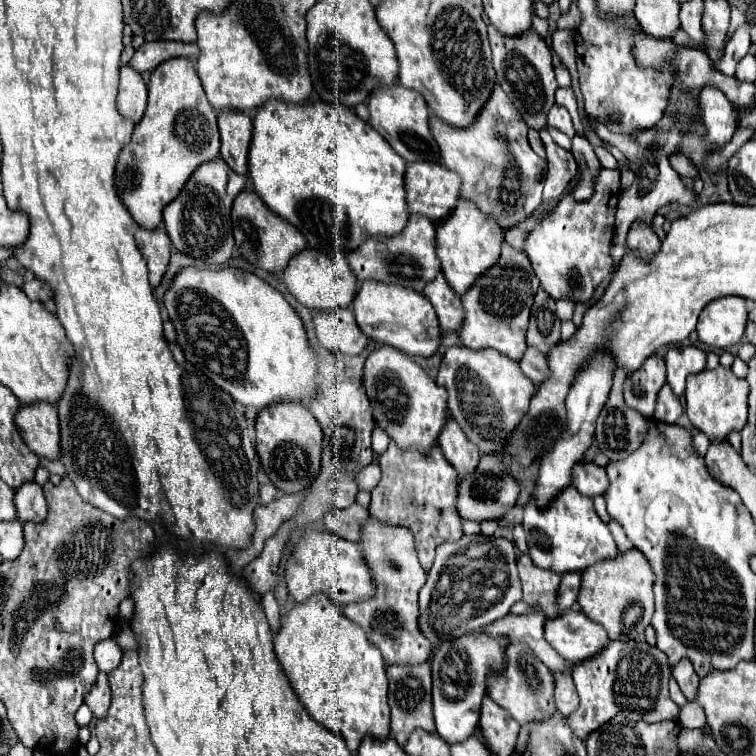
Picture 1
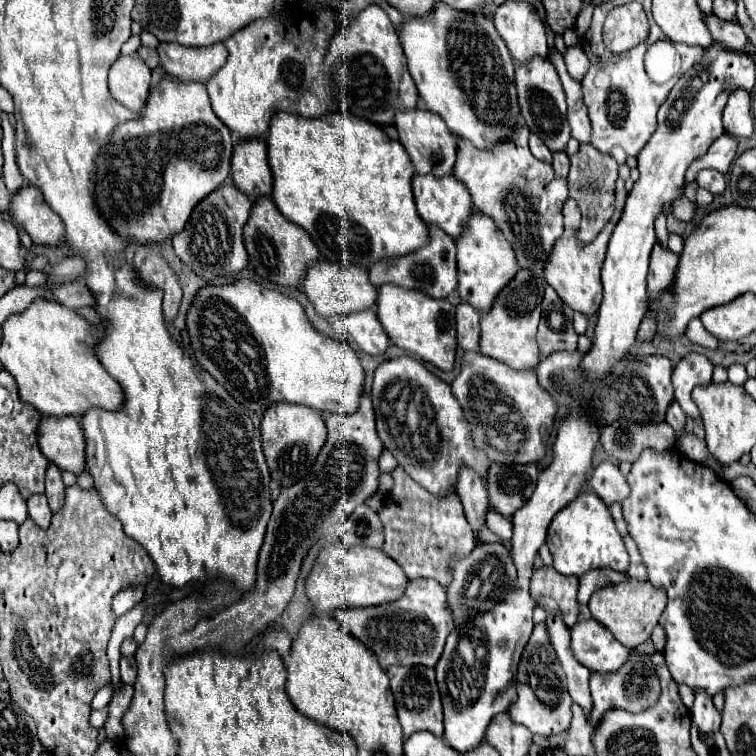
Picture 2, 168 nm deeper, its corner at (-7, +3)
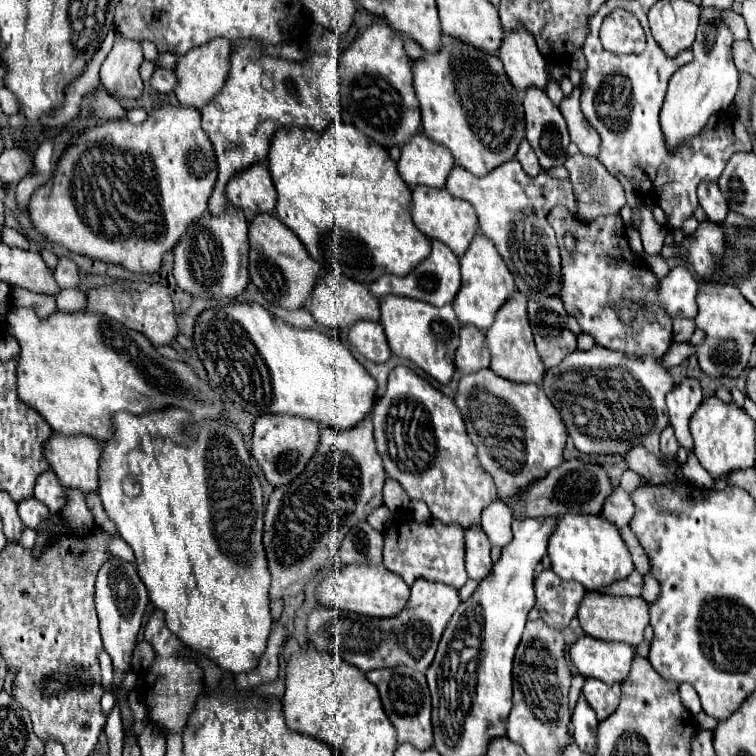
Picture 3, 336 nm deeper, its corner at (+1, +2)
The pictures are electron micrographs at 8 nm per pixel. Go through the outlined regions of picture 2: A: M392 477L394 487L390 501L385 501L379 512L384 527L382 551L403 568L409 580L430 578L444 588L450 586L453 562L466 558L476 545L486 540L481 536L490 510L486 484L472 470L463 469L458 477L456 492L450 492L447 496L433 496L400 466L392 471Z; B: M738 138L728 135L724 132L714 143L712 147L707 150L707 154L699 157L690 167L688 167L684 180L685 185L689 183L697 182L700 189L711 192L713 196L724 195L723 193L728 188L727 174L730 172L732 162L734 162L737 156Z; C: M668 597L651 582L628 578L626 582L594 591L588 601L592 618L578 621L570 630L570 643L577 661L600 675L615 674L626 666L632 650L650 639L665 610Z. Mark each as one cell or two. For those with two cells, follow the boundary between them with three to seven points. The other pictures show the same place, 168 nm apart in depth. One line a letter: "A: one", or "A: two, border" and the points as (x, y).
A: two, border (456, 492), (471, 534), (477, 544)
B: two, border (726, 175), (714, 168), (703, 168), (696, 175), (696, 180)
C: two, border (591, 618), (598, 621), (624, 646), (632, 649)

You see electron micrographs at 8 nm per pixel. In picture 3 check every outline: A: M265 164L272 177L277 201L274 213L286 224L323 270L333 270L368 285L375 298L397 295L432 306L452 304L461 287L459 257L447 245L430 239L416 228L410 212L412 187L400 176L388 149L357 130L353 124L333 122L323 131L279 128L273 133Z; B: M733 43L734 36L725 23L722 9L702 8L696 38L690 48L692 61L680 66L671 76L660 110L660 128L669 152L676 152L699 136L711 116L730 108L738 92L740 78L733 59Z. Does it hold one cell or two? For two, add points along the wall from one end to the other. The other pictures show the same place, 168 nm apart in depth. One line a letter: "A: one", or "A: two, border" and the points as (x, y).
A: two, border (431, 239), (430, 251), (410, 272), (402, 275), (390, 272), (383, 273), (368, 285)
B: one

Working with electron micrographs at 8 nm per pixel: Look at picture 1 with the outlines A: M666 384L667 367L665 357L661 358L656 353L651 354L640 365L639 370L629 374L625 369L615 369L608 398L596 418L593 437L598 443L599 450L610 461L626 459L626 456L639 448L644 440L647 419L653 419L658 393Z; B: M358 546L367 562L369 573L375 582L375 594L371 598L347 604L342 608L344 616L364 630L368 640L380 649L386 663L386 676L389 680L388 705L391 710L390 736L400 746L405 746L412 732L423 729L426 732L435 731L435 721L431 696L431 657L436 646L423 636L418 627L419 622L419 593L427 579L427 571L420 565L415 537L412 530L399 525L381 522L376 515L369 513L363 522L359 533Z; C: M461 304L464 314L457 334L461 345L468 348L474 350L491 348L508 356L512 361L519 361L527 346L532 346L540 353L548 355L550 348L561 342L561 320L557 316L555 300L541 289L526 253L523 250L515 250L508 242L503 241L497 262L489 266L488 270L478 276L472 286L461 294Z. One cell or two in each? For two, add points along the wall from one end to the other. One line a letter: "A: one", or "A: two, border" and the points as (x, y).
A: two, border (628, 374), (623, 382), (624, 401), (629, 407), (637, 410), (647, 418)
B: two, border (429, 660), (407, 662), (386, 665)
C: two, border (540, 289), (535, 292), (531, 303), (524, 334), (527, 345)

